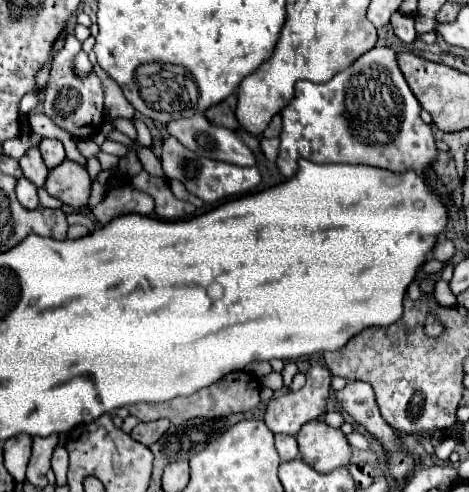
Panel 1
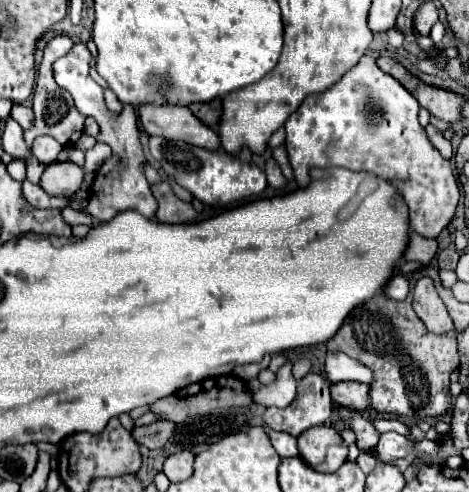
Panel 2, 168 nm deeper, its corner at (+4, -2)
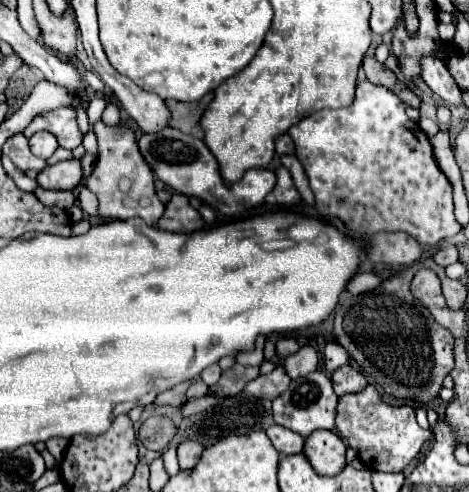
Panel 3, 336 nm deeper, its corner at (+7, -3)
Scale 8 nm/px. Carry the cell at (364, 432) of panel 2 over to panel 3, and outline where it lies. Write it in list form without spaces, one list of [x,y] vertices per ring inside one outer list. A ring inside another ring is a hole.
[[[367,386],[361,392],[339,396],[337,404],[337,432],[347,440],[351,448],[357,450],[359,460],[369,470],[399,472],[403,470],[423,448],[427,440],[433,438],[431,430],[423,430],[415,420],[415,408],[409,404],[391,406],[383,402],[375,386]]]

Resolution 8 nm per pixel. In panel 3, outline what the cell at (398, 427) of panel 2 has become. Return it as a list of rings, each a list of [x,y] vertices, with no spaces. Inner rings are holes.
[[[329,340],[325,344],[325,352],[323,352],[323,358],[325,358],[325,368],[329,372],[335,372],[335,368],[343,366],[349,362],[349,354],[343,350],[341,344],[337,344],[335,340]]]

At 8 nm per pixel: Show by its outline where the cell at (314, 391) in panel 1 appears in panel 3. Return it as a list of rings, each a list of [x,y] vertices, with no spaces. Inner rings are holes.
[[[315,370],[307,376],[295,378],[289,384],[289,388],[273,400],[273,418],[277,424],[307,438],[313,430],[319,430],[319,428],[333,430],[335,428],[335,416],[337,416],[335,408],[337,408],[337,394],[333,392],[331,378],[325,372]]]

